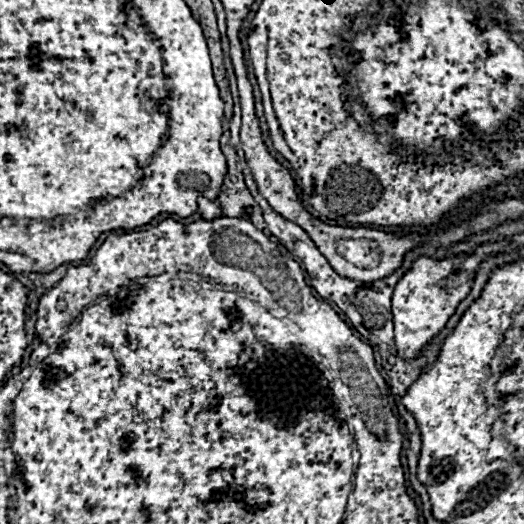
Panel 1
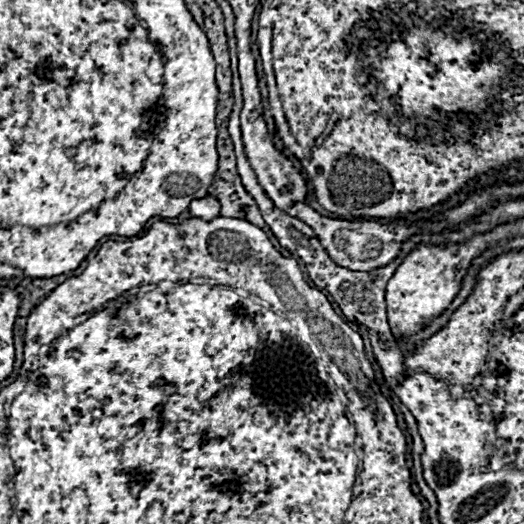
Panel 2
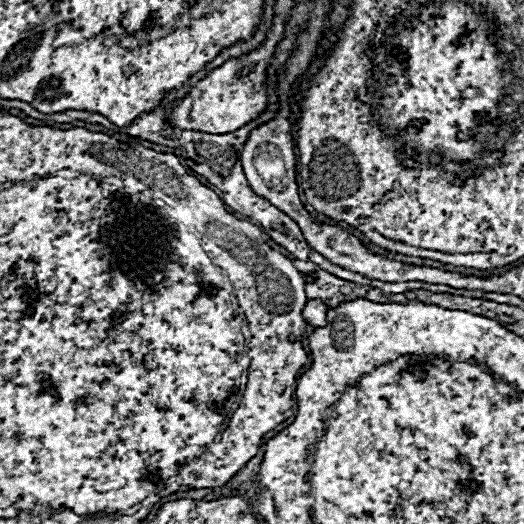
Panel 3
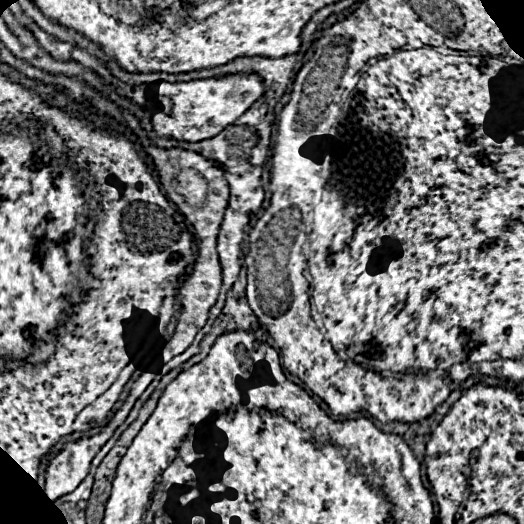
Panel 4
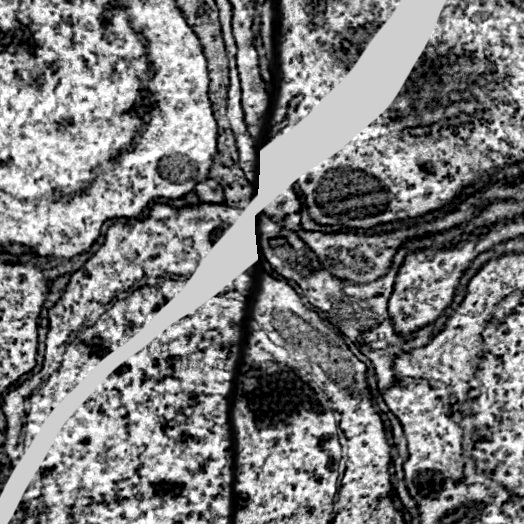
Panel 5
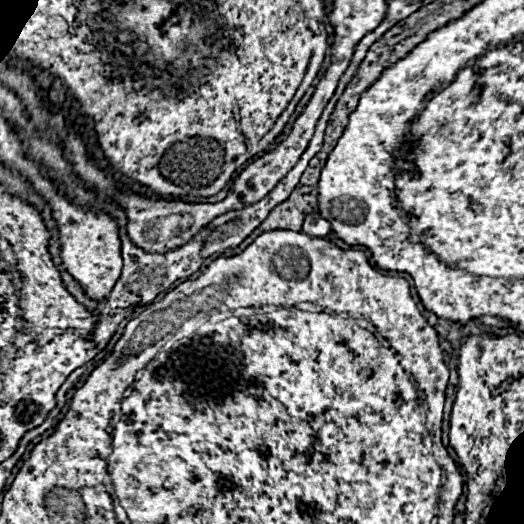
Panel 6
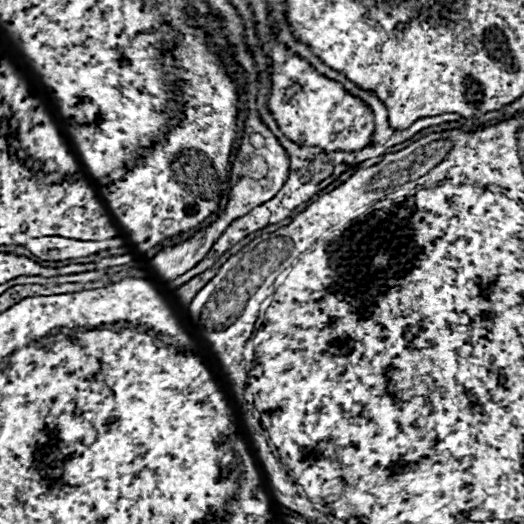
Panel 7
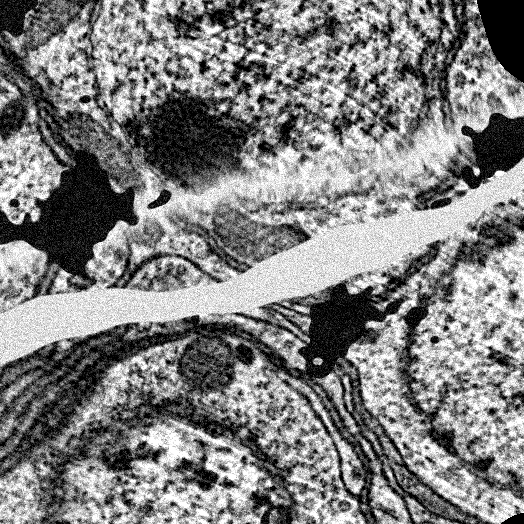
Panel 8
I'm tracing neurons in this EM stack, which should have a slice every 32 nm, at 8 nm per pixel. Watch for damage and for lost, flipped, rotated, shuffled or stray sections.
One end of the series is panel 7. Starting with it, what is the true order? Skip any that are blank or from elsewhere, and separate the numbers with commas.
7, 8, 4, 1, 3, 2, 6, 5

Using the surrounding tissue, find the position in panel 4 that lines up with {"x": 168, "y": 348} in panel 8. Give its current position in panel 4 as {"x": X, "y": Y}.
{"x": 153, "y": 189}

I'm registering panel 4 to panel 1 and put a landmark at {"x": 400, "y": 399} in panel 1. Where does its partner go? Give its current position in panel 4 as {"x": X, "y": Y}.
{"x": 299, "y": 55}

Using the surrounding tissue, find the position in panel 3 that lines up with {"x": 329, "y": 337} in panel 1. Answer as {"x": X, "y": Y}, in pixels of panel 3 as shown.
{"x": 185, "y": 196}

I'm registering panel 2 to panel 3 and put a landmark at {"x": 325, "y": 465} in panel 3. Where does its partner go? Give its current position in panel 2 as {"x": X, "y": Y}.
{"x": 53, "y": 215}

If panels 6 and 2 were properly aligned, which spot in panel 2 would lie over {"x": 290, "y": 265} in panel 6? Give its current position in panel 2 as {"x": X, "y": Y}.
{"x": 226, "y": 250}

